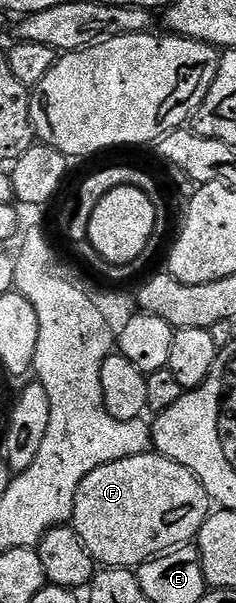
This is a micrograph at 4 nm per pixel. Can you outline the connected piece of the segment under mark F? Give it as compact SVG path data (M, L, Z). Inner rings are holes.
M148 453L93 469L77 489L71 523L96 564L138 569L157 555L190 544L208 514L209 500L197 477L164 455Z

